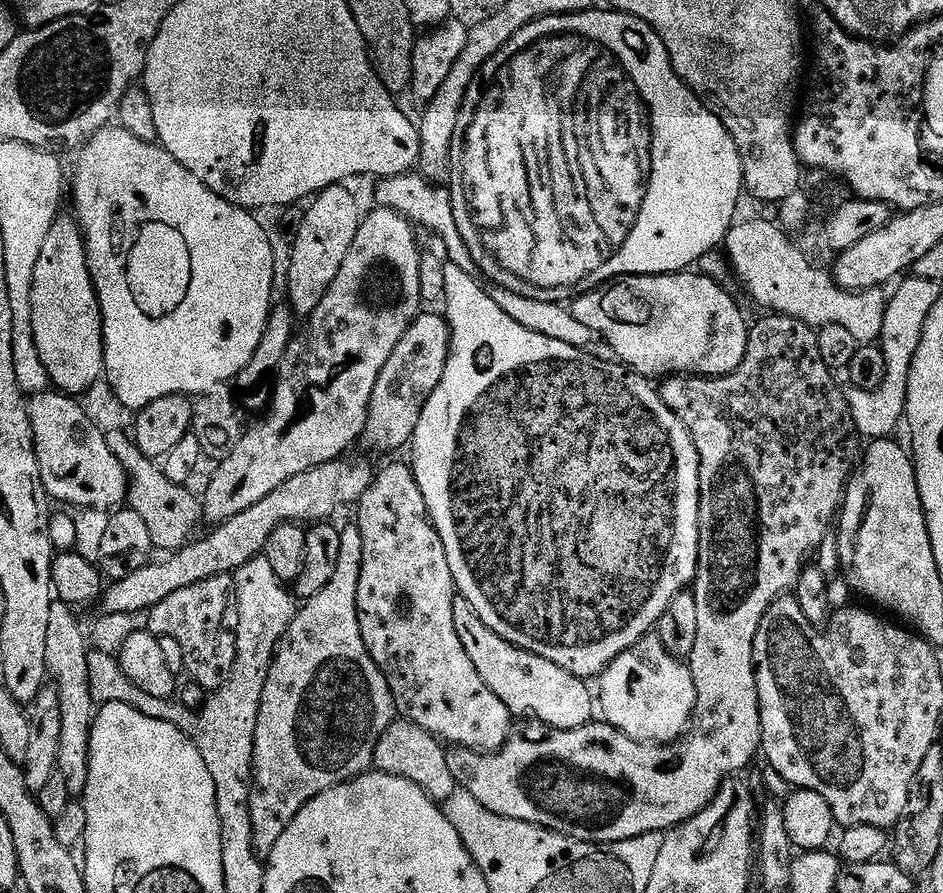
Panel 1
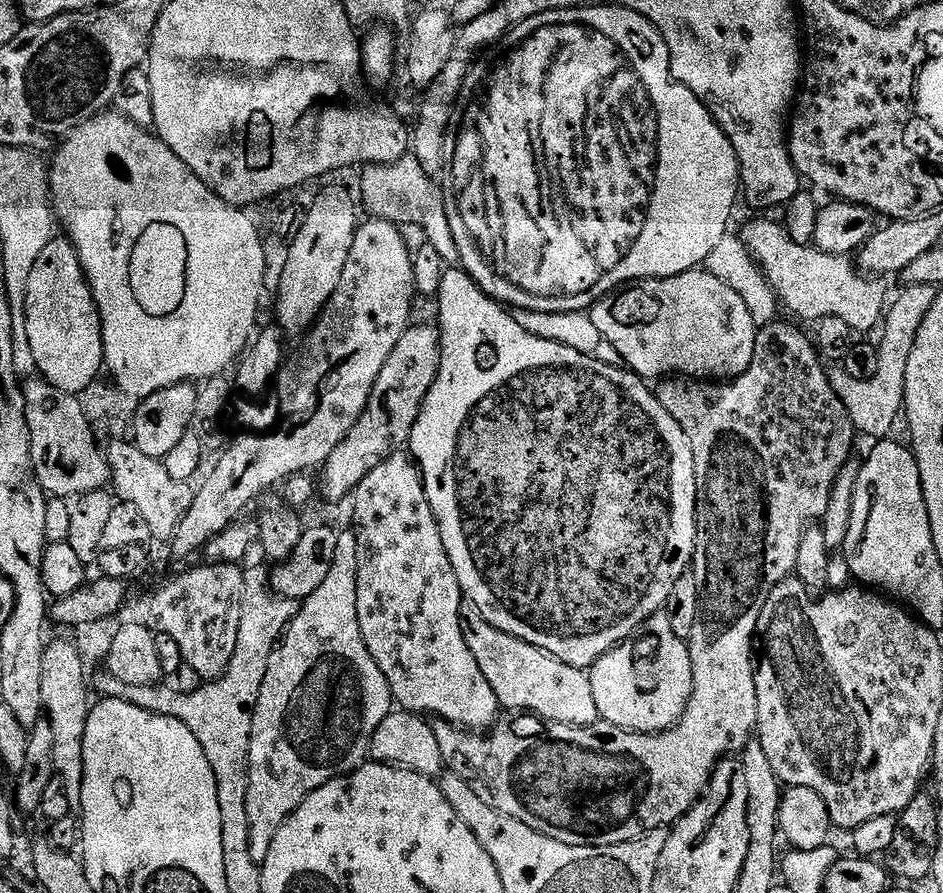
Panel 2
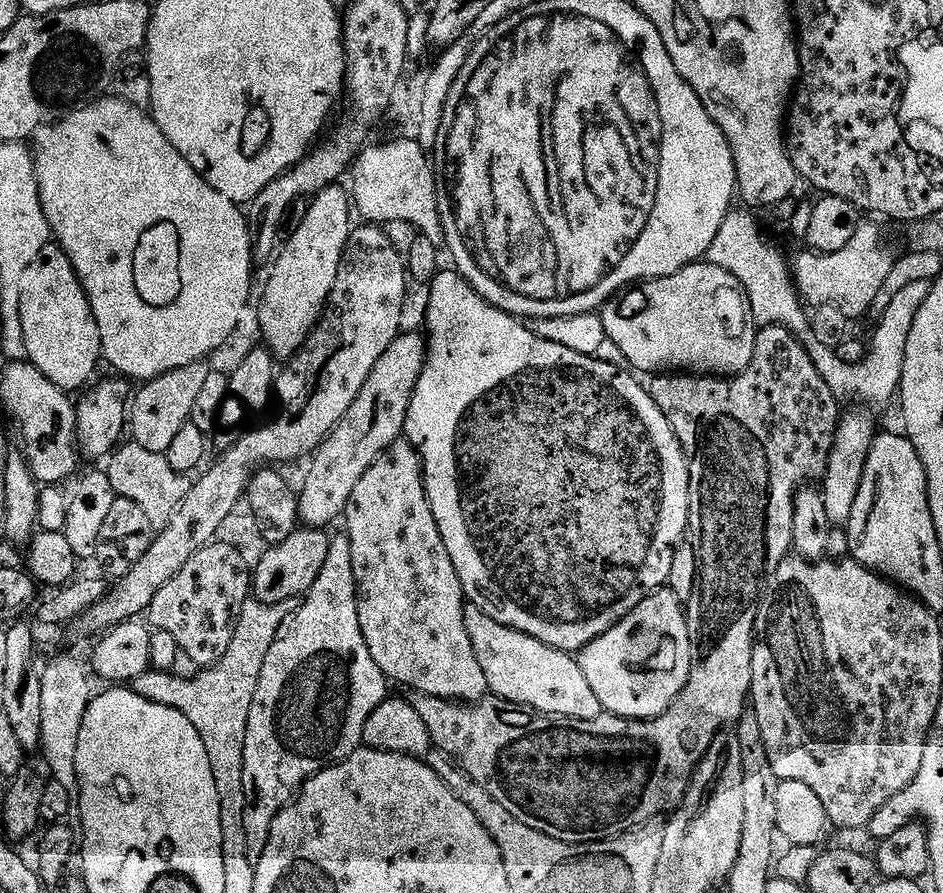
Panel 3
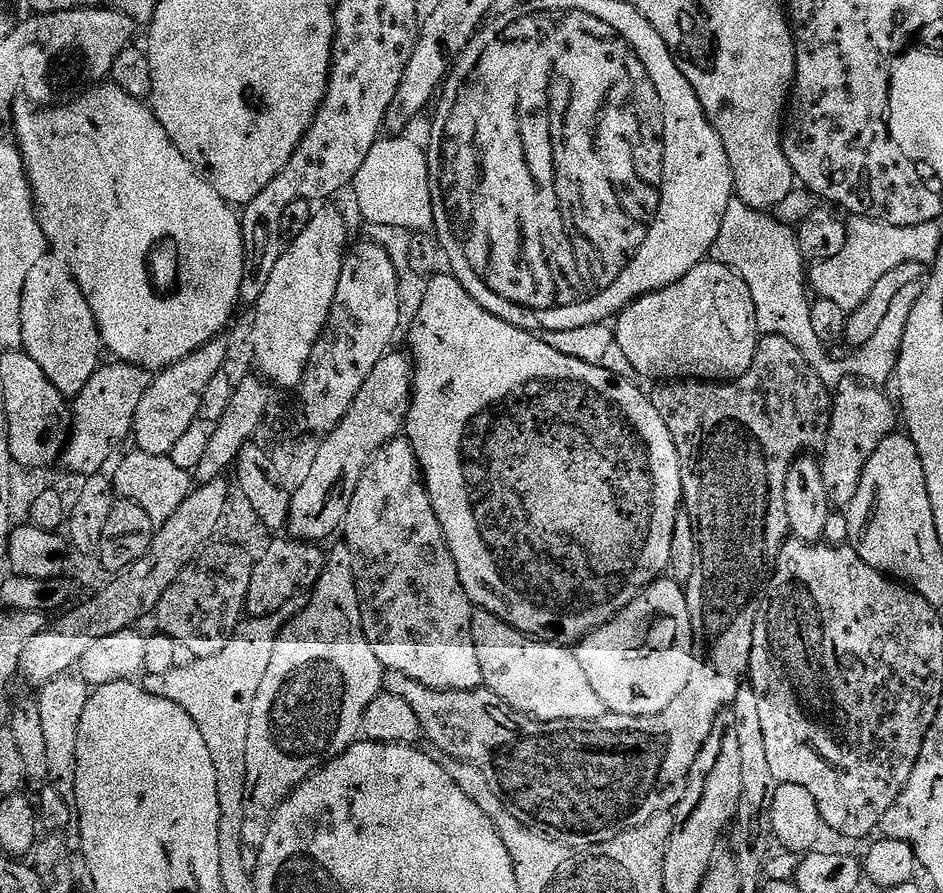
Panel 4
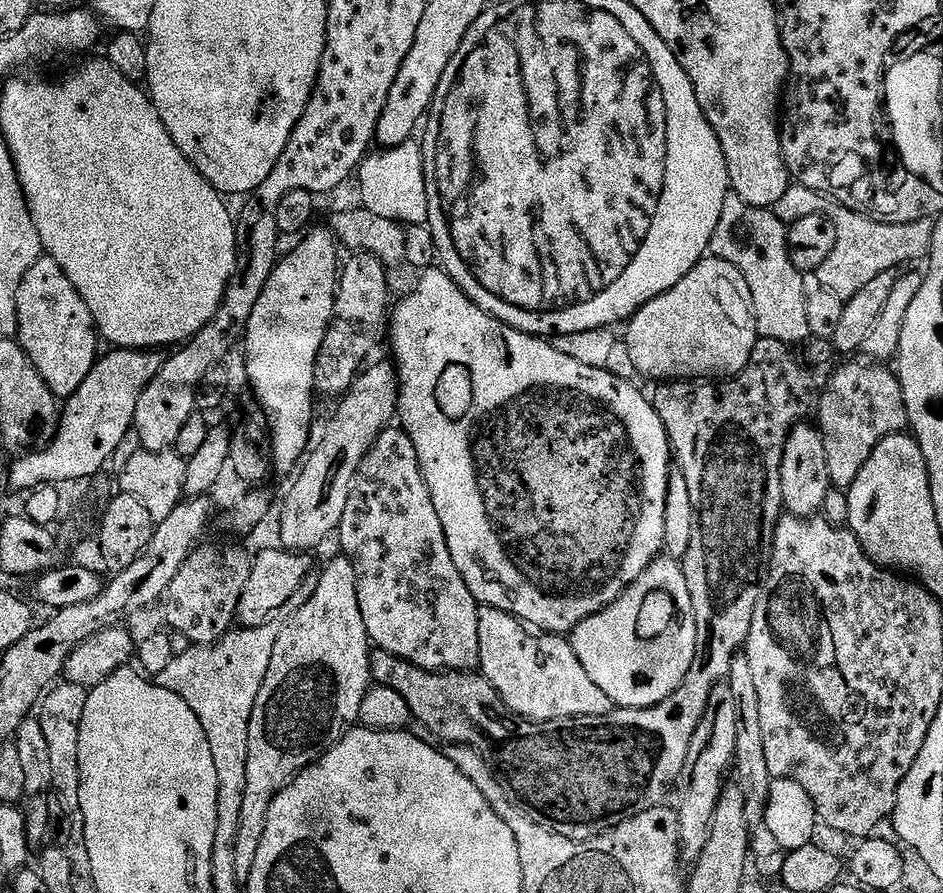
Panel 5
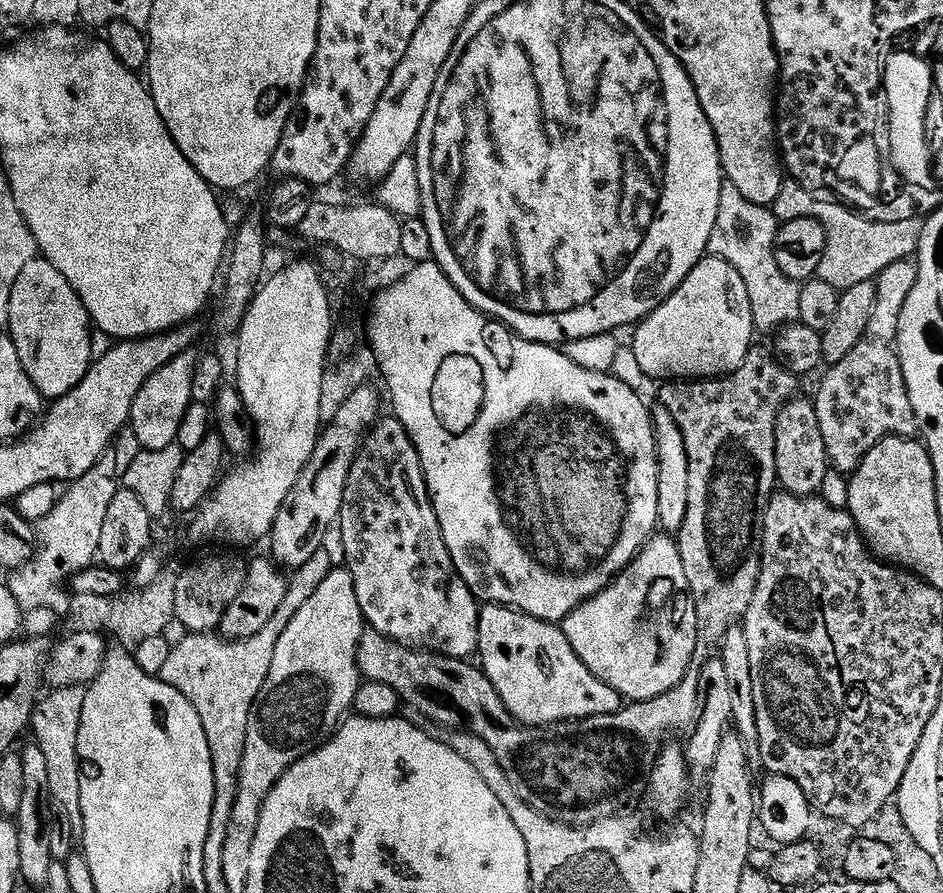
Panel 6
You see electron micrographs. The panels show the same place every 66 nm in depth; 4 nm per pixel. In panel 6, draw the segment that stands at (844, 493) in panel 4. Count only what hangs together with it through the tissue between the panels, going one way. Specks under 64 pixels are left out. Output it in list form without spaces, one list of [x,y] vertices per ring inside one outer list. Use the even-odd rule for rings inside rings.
[[[865,338],[842,362],[831,365],[814,395],[822,442],[826,442],[829,465],[841,474],[856,471],[873,446],[887,436],[917,435],[914,410],[906,390],[895,347],[883,340]]]

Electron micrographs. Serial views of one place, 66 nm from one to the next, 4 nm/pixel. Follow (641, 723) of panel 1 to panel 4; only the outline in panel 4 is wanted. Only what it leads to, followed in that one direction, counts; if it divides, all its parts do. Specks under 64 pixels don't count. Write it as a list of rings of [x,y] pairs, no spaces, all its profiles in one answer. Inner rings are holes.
[[[657,578],[653,580],[647,588],[641,588],[633,596],[631,602],[612,620],[607,620],[604,625],[600,628],[595,628],[593,632],[588,633],[583,640],[579,641],[575,645],[574,651],[578,662],[582,665],[582,670],[585,672],[587,680],[590,681],[590,686],[594,686],[594,694],[598,694],[598,698],[604,703],[608,712],[630,714],[631,716],[657,716],[662,710],[666,710],[666,706],[670,706],[670,702],[674,702],[674,698],[678,698],[682,686],[686,686],[686,682],[690,678],[690,670],[692,669],[692,619],[688,609],[687,591],[677,580],[671,578]]]

